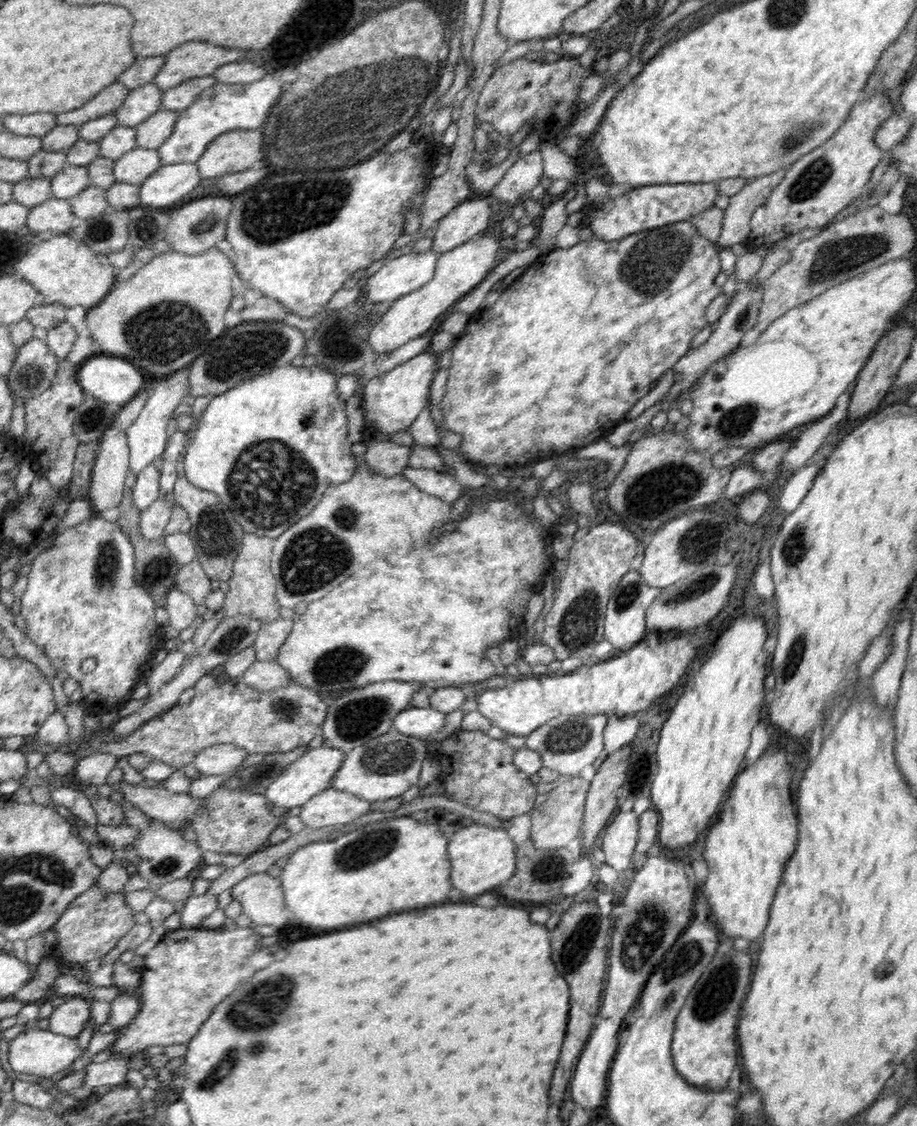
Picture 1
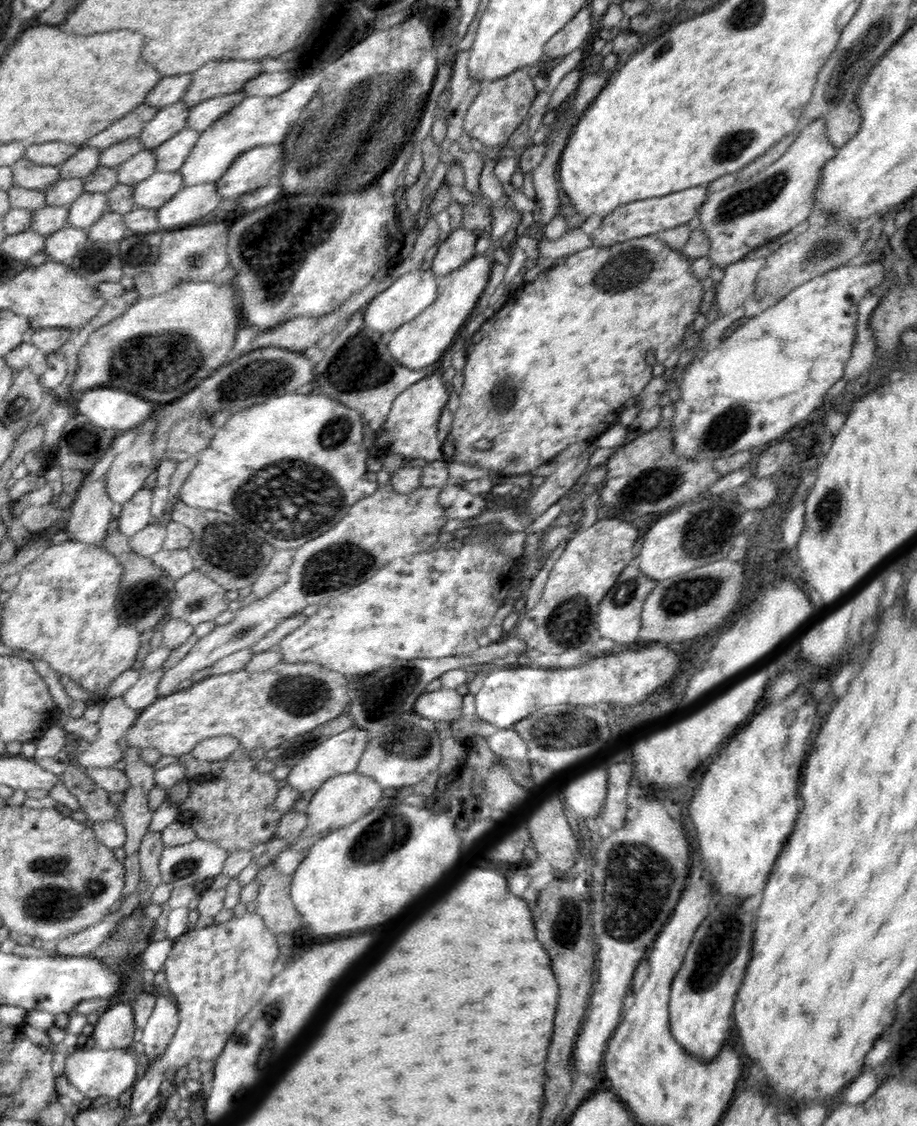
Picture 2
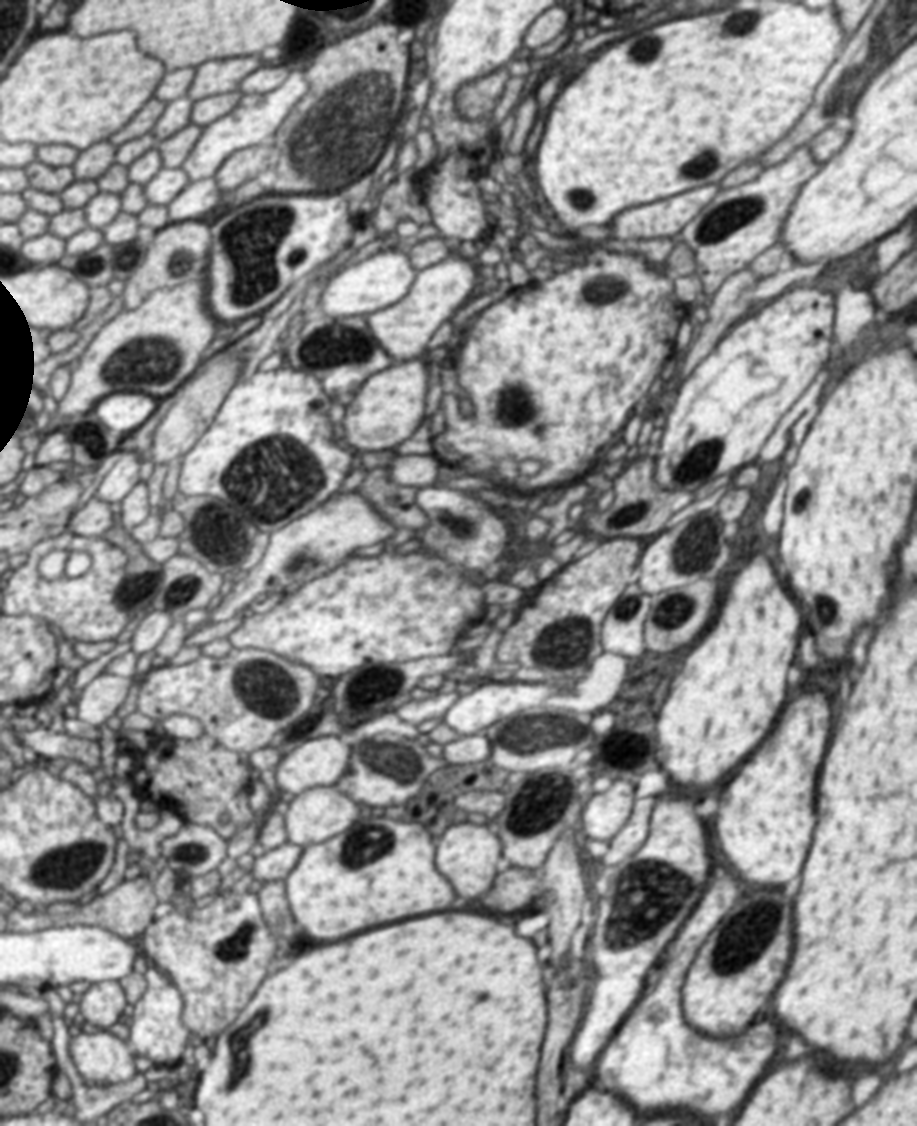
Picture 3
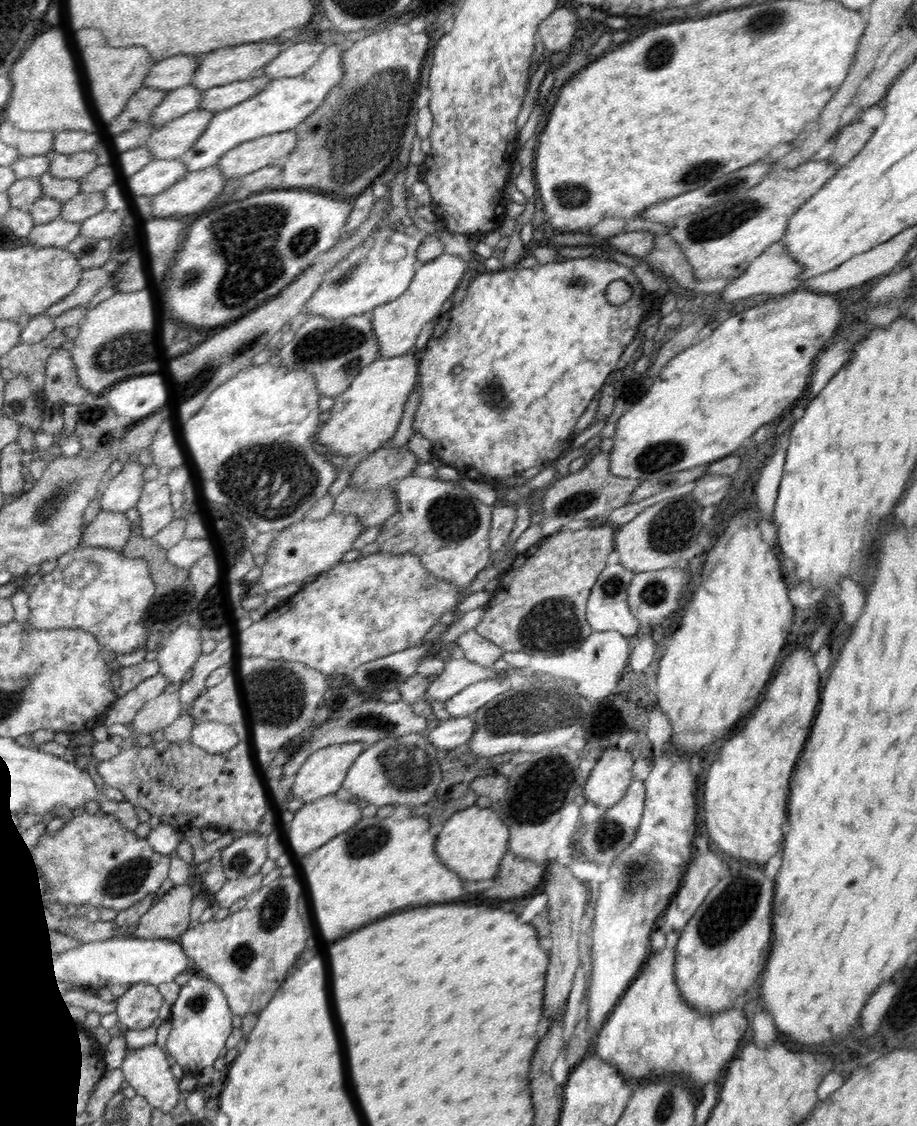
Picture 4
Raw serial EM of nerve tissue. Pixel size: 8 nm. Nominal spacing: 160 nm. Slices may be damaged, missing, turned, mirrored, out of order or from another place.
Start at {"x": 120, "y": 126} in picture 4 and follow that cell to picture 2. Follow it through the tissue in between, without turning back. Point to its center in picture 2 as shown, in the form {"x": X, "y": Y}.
{"x": 131, "y": 126}

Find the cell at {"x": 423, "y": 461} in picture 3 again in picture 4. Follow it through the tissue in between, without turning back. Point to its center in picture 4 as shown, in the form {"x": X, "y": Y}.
{"x": 387, "y": 466}

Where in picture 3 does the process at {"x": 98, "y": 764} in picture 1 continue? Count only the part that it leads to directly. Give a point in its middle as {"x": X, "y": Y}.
{"x": 103, "y": 695}

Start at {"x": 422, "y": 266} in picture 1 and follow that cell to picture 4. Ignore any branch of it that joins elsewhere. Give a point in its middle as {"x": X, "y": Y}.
{"x": 381, "y": 269}

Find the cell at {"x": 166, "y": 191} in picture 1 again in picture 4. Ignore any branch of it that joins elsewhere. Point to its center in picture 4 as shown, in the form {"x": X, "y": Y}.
{"x": 189, "y": 196}

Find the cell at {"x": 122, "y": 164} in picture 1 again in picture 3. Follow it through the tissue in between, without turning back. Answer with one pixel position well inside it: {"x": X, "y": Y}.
{"x": 168, "y": 183}

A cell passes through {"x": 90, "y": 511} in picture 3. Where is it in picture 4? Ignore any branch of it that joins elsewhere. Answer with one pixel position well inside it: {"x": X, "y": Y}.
{"x": 110, "y": 531}

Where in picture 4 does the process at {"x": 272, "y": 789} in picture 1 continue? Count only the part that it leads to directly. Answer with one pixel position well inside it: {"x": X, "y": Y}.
{"x": 322, "y": 774}

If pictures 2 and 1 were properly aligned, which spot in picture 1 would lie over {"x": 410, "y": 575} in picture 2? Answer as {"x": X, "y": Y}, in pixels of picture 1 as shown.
{"x": 393, "y": 578}

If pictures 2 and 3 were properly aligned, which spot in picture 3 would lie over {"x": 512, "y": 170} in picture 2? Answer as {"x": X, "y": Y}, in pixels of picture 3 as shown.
{"x": 491, "y": 161}

